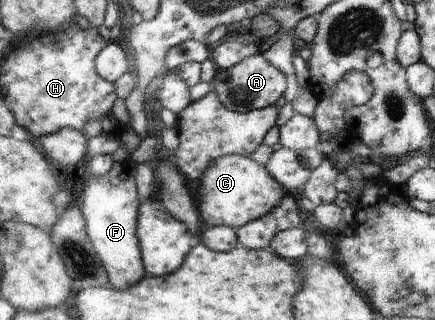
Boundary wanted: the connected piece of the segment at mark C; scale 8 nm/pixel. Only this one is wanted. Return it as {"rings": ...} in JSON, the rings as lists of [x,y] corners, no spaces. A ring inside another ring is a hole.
{"rings":[[[225,156],[205,171],[200,182],[202,196],[201,205],[197,210],[200,219],[207,226],[226,225],[237,230],[273,212],[284,199],[280,182],[265,169],[264,165],[257,164],[250,157]]]}

